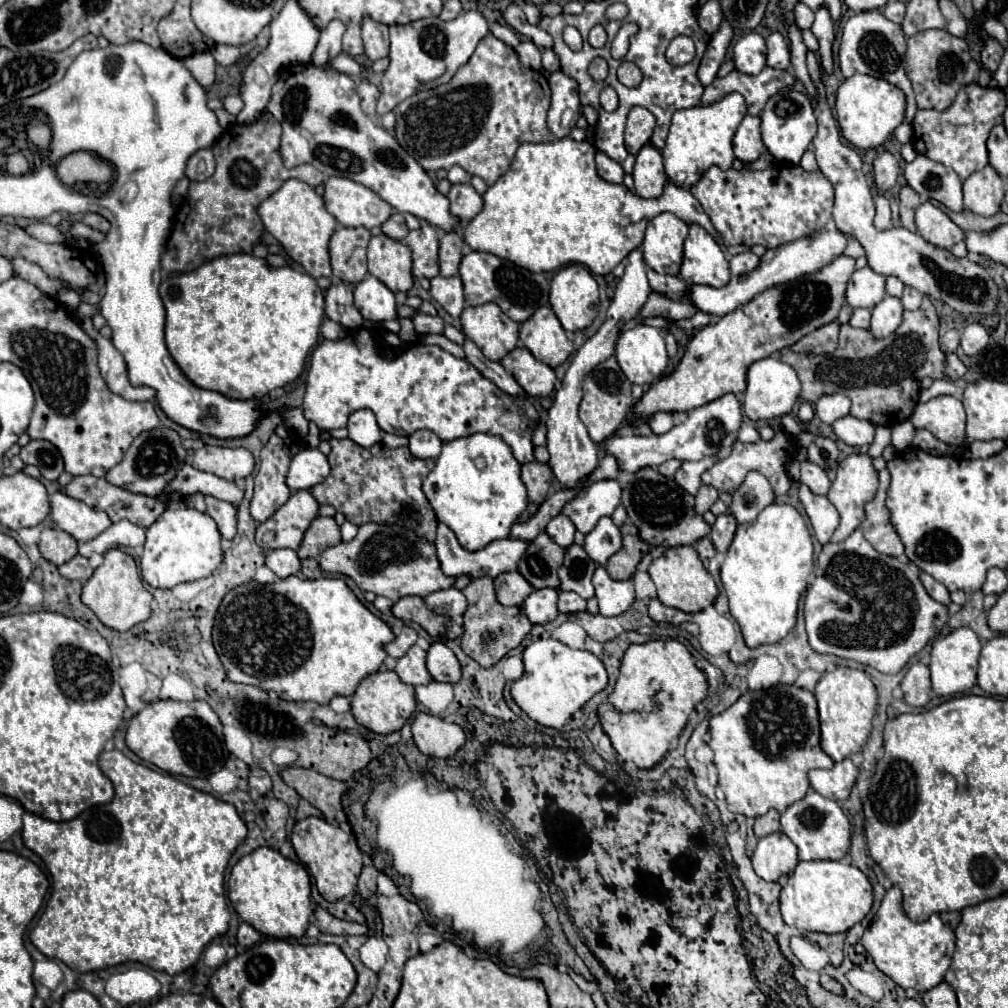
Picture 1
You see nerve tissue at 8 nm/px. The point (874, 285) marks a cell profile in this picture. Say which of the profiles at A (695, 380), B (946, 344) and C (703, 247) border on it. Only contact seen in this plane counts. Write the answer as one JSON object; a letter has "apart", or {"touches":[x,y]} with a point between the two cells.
{"A":{"touches":[846,286]},"B":"apart","C":"apart"}

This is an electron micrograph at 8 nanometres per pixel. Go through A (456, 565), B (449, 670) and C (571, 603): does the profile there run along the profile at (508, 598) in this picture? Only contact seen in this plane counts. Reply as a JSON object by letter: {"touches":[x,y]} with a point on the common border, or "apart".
{"A":{"touches":[504,571]},"B":"apart","C":"apart"}

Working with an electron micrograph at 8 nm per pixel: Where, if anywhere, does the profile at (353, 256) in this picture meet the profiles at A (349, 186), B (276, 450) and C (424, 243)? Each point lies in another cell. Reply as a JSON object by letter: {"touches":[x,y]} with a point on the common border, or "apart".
{"A":{"touches":[356,227]},"B":"apart","C":"apart"}

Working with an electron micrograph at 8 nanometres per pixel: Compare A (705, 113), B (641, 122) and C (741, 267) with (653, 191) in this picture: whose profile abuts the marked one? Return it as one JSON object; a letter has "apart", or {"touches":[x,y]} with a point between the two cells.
{"A":{"touches":[663,166]},"B":{"touches":[642,147]},"C":"apart"}

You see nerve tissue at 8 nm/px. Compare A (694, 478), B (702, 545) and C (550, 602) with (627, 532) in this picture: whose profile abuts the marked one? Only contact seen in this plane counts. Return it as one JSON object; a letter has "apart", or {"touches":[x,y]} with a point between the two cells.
{"A":"apart","B":"apart","C":"apart"}

